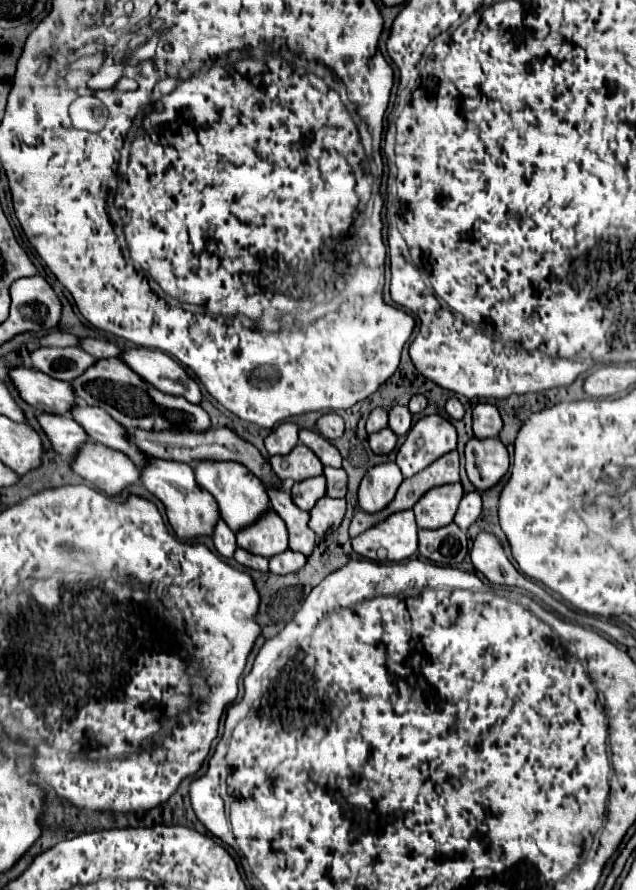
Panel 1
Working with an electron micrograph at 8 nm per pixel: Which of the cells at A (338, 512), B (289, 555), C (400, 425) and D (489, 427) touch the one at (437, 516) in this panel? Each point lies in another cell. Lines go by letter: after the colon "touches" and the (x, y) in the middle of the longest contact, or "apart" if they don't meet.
A: apart
B: apart
C: apart
D: apart

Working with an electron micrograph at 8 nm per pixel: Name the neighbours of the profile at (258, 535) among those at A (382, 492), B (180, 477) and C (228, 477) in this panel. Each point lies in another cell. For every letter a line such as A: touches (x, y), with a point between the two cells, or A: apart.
A: apart
B: apart
C: touches (253, 521)

